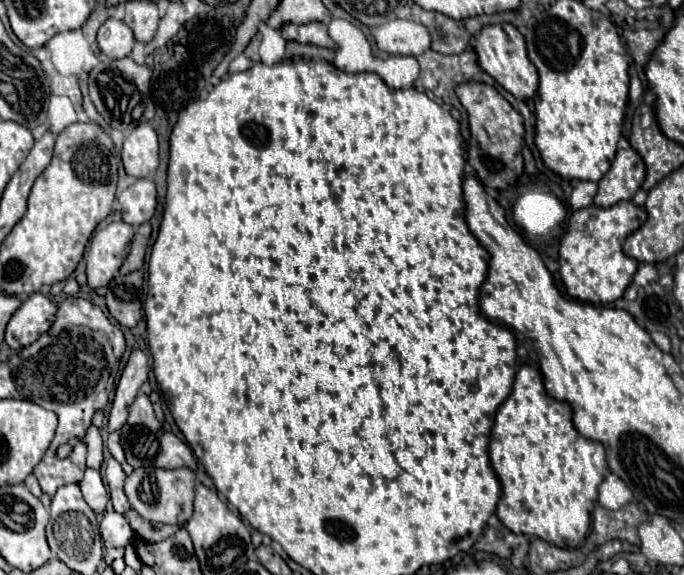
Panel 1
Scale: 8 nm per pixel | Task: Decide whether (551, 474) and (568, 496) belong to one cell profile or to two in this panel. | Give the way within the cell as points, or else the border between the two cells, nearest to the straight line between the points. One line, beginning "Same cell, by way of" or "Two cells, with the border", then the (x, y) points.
Same cell, by way of (556, 487)

